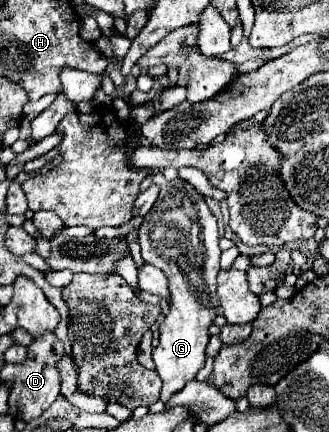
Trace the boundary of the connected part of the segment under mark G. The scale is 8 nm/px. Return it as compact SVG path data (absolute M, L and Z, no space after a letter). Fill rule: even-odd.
M160 181L160 195L156 205L144 215L138 229L138 243L142 259L168 277L170 309L166 319L160 323L160 345L154 349L156 371L162 379L160 401L168 401L172 393L180 391L206 359L208 327L216 317L218 295L216 275L220 271L220 247L218 247L218 225L216 217L208 209L204 197L186 181Z

